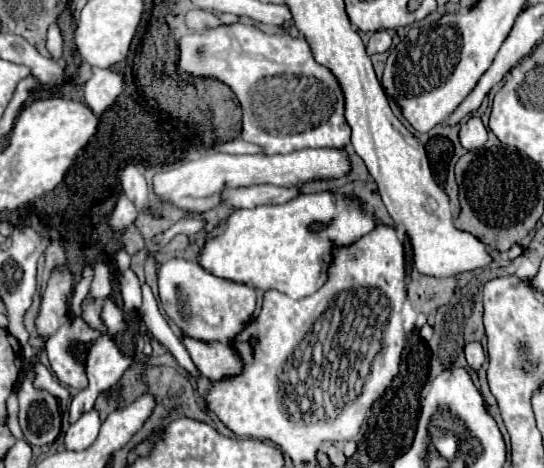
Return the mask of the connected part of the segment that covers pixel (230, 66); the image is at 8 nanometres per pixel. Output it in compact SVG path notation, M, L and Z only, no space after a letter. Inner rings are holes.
M229 24L229 26L219 26L215 30L207 30L207 32L195 32L195 34L185 34L179 38L179 64L177 64L179 74L189 74L189 76L197 76L197 78L211 78L211 80L219 80L223 84L227 84L233 94L239 98L242 110L242 128L239 138L246 142L259 144L265 154L291 154L295 150L301 148L345 148L349 144L349 136L351 136L351 128L345 122L343 116L343 92L339 92L339 84L335 84L335 76L331 76L331 72L327 72L327 68L315 64L309 44L301 38L301 36L291 36L291 34L265 34L259 28L253 26L245 26L245 24ZM197 48L205 48L203 54L197 54Z

